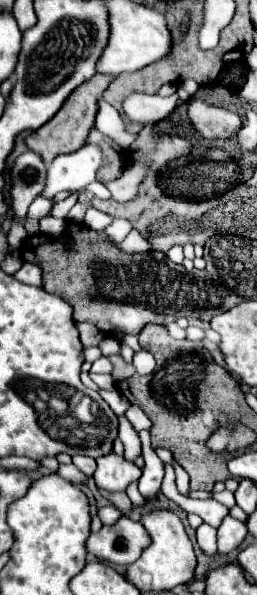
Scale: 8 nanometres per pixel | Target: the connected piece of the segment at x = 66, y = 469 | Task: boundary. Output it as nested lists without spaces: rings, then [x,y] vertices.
[[[61,464],[61,466],[59,466],[59,470],[57,470],[57,474],[59,474],[59,476],[63,476],[65,480],[73,482],[73,484],[85,484],[85,482],[87,482],[87,478],[89,478],[89,476],[85,476],[83,472],[79,472],[73,464]]]

